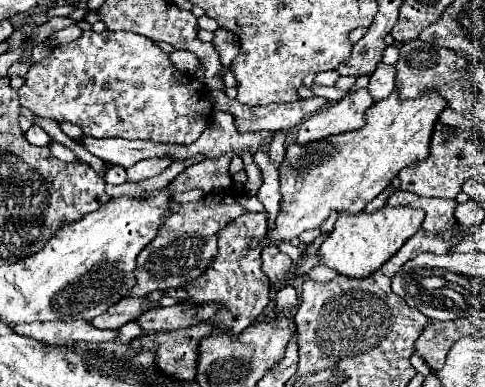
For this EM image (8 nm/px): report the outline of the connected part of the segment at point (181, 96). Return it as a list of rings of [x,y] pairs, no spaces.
[[[84,31],[80,35],[80,39],[72,41],[72,43],[66,43],[66,45],[60,45],[56,47],[50,55],[46,55],[42,61],[38,63],[32,63],[28,73],[26,73],[26,83],[20,87],[20,103],[22,107],[30,109],[34,115],[40,115],[40,117],[50,117],[50,119],[64,119],[64,121],[70,121],[74,125],[78,125],[84,135],[92,136],[96,138],[105,137],[122,137],[122,139],[148,139],[148,141],[156,141],[156,143],[172,143],[172,145],[188,145],[192,141],[196,141],[202,131],[206,129],[208,125],[208,117],[212,113],[212,101],[210,101],[210,91],[206,89],[204,83],[200,83],[196,77],[188,75],[188,73],[182,73],[178,71],[170,57],[148,37],[144,35],[138,35],[138,33],[130,33],[130,31],[102,31],[102,33],[94,33],[94,31]]]

